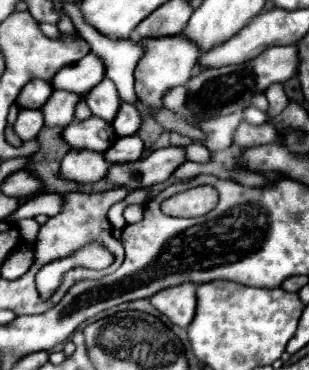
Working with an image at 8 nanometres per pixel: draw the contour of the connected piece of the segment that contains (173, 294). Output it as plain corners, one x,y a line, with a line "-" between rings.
178,284
166,290
160,290
150,298
150,304
160,310
170,322
180,328
188,328
196,314
196,284

